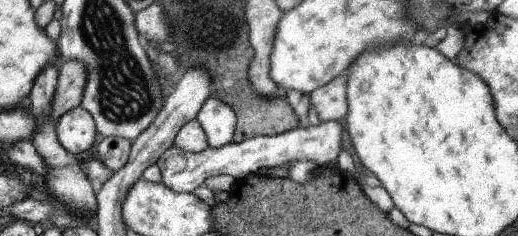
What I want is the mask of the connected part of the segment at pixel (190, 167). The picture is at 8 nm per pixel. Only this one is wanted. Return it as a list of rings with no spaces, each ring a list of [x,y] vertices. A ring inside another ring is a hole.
[[[328,121],[318,125],[308,125],[307,127],[298,127],[291,131],[279,135],[257,136],[244,142],[235,143],[235,140],[220,148],[208,147],[205,151],[199,153],[189,153],[180,150],[178,147],[170,147],[157,162],[161,170],[162,183],[177,193],[193,193],[200,185],[205,184],[205,180],[218,175],[228,175],[235,179],[246,176],[250,173],[258,173],[263,167],[272,167],[282,165],[283,163],[295,163],[298,161],[314,162],[317,165],[323,165],[325,162],[337,162],[338,154],[342,150],[342,132],[344,132],[344,123],[339,121]]]

